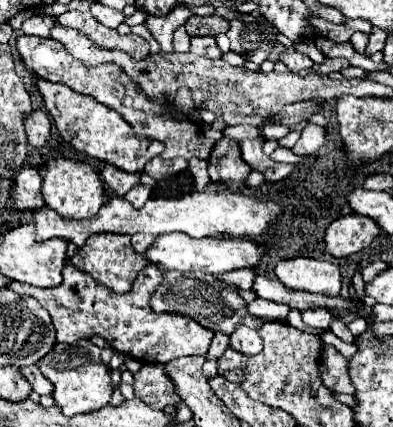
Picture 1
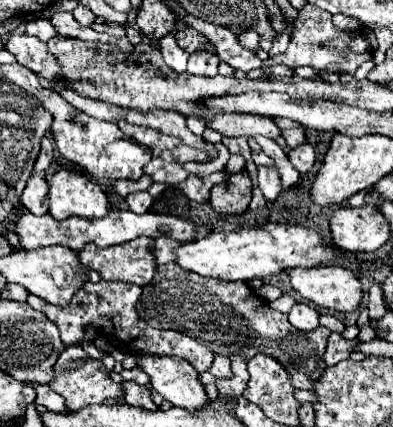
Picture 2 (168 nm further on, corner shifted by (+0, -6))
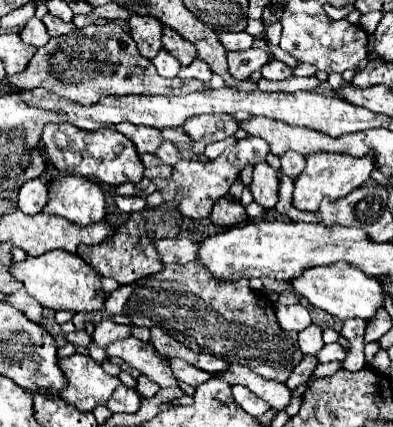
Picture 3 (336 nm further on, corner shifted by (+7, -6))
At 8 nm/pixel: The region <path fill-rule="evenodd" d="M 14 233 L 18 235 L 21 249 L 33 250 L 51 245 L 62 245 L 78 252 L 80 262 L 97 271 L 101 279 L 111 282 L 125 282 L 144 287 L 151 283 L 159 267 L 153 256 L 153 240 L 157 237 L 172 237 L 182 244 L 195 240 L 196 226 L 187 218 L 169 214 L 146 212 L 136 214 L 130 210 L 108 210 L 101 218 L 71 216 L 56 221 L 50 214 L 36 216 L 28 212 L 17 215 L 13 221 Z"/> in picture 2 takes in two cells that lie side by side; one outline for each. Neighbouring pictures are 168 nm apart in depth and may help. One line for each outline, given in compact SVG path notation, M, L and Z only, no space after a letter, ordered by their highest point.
M108 210L108 214L101 218L84 218L71 216L69 219L56 221L50 214L36 216L28 212L17 215L13 221L14 233L18 235L21 249L33 250L51 245L69 247L72 251L81 251L86 244L92 243L96 247L106 248L120 245L137 238L172 237L182 244L195 240L196 226L187 218L169 214L146 212L136 214L130 210Z
M137 238L132 241L113 247L96 247L92 243L86 244L85 247L78 252L80 262L89 269L97 271L101 275L101 279L111 282L125 282L144 287L147 283L151 283L154 274L159 267L156 257L152 253L152 238Z

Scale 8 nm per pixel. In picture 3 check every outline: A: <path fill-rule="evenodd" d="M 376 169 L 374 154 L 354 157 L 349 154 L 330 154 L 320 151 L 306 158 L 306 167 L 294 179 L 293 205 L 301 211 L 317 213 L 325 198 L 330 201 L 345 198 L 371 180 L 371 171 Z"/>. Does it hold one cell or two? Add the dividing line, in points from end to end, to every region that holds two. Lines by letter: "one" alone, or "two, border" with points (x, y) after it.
A: one

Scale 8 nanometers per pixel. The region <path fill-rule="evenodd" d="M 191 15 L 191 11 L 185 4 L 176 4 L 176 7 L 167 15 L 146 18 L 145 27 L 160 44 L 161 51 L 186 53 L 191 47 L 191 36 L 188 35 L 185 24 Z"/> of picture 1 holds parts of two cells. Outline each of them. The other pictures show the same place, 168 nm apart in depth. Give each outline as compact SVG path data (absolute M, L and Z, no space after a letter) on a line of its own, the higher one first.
M176 4L176 7L167 15L149 16L146 18L145 27L150 35L160 44L160 50L166 53L175 52L173 47L174 32L178 27L186 24L191 17L191 11L184 5Z
M185 25L178 27L173 36L173 47L175 52L186 53L191 47L191 36L188 35Z

